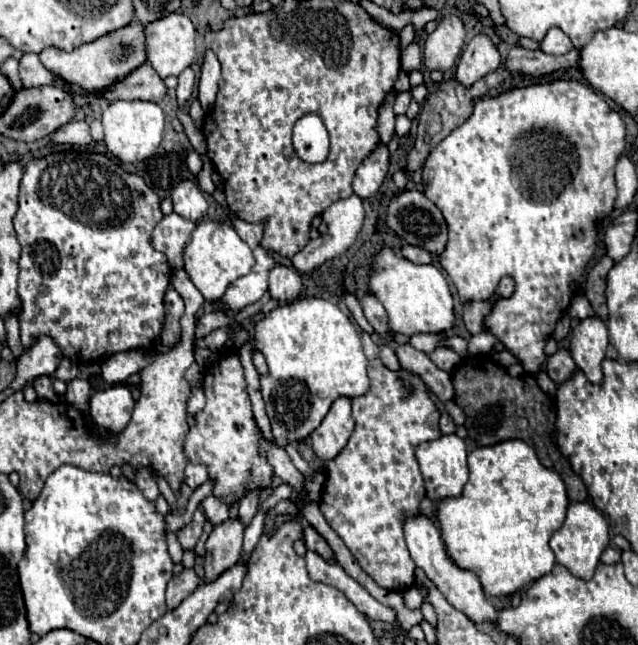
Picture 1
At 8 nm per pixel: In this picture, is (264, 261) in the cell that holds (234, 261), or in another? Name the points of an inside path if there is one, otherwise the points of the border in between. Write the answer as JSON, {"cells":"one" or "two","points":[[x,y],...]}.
{"cells":"two","points":[[218,304],[219,300],[222,300],[224,293],[226,293],[226,289],[238,277],[247,275],[254,266],[253,250]]}

